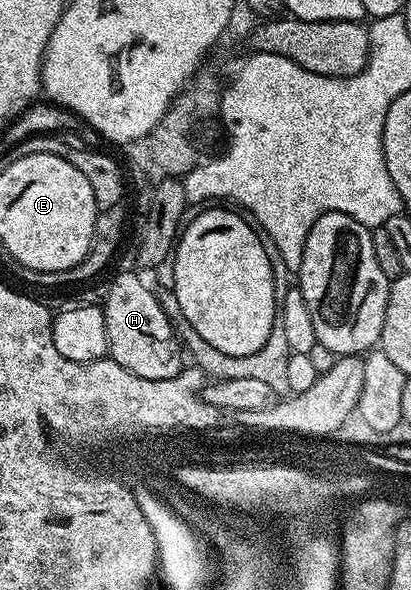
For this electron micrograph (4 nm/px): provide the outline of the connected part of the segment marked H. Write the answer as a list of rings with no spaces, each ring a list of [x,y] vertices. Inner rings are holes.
[[[122,273],[111,283],[104,300],[104,312],[108,327],[109,360],[120,363],[120,367],[132,371],[132,375],[140,379],[172,379],[183,372],[184,349],[179,334],[168,315],[164,315],[158,293],[150,290],[136,274]]]

